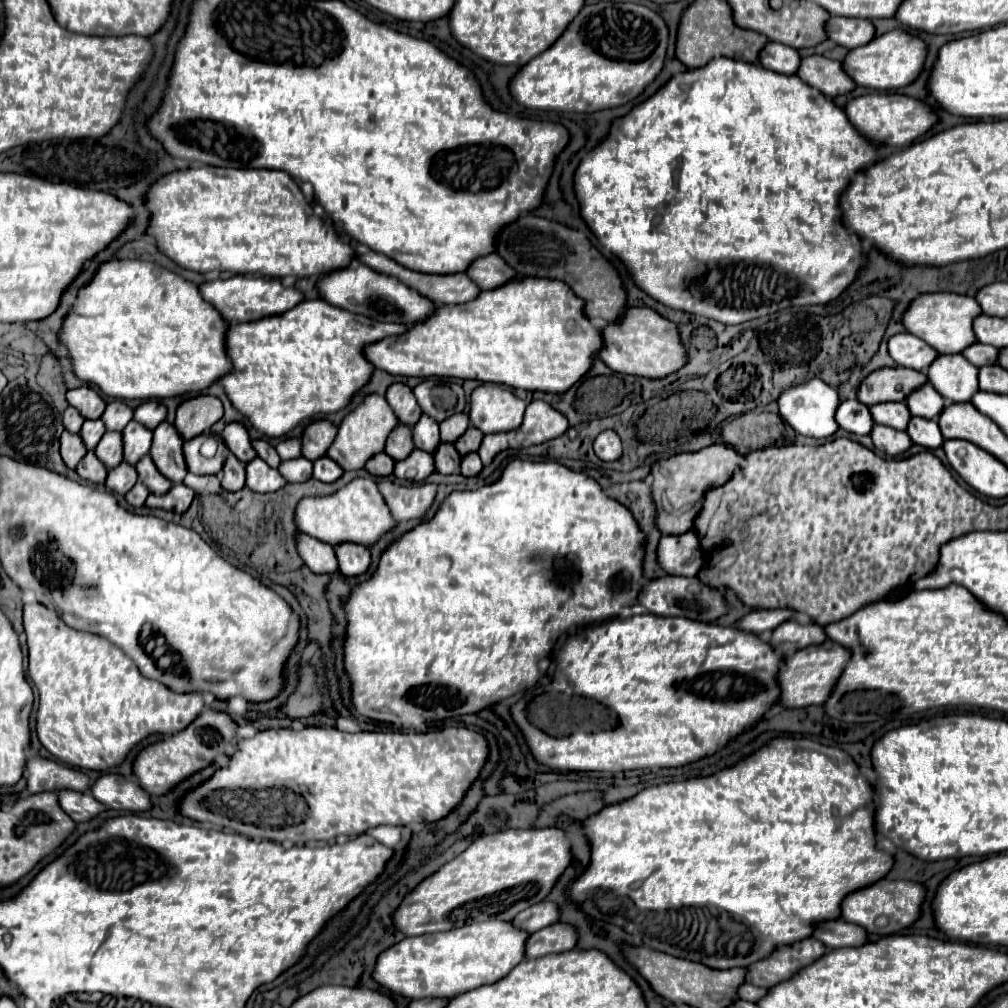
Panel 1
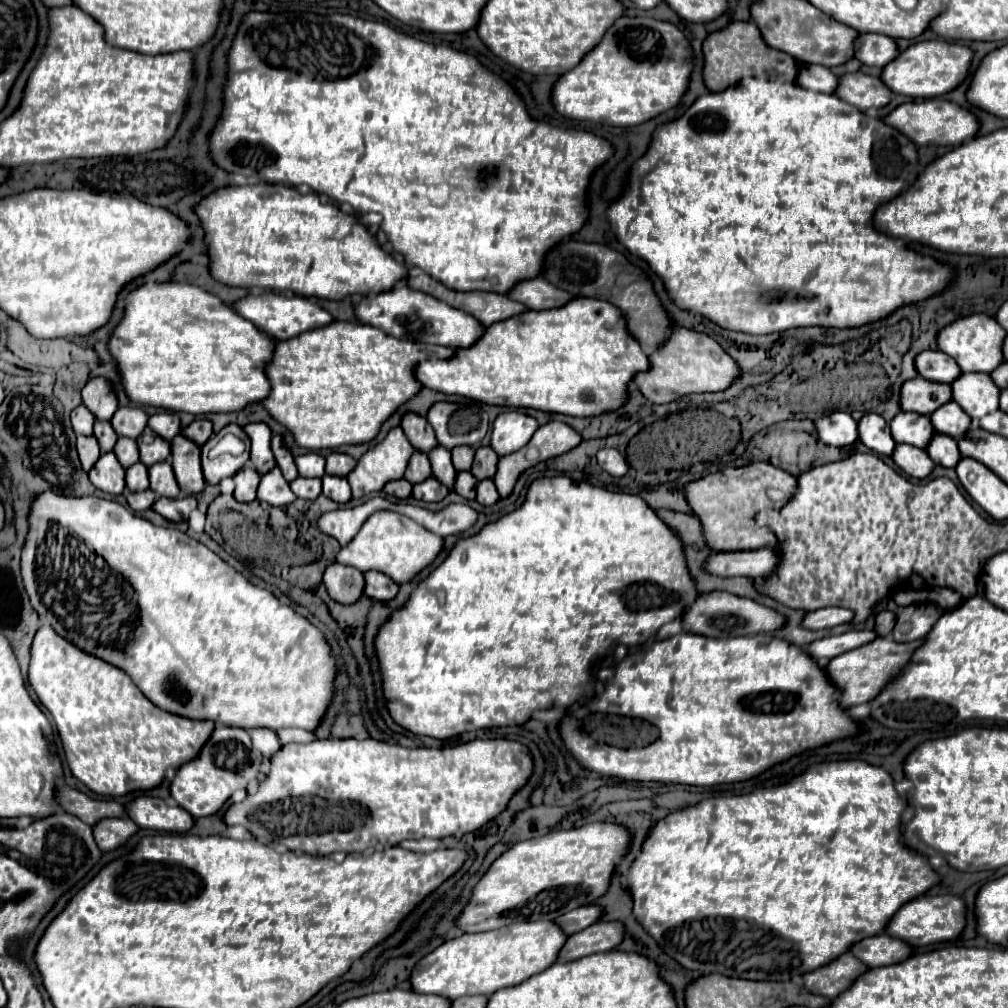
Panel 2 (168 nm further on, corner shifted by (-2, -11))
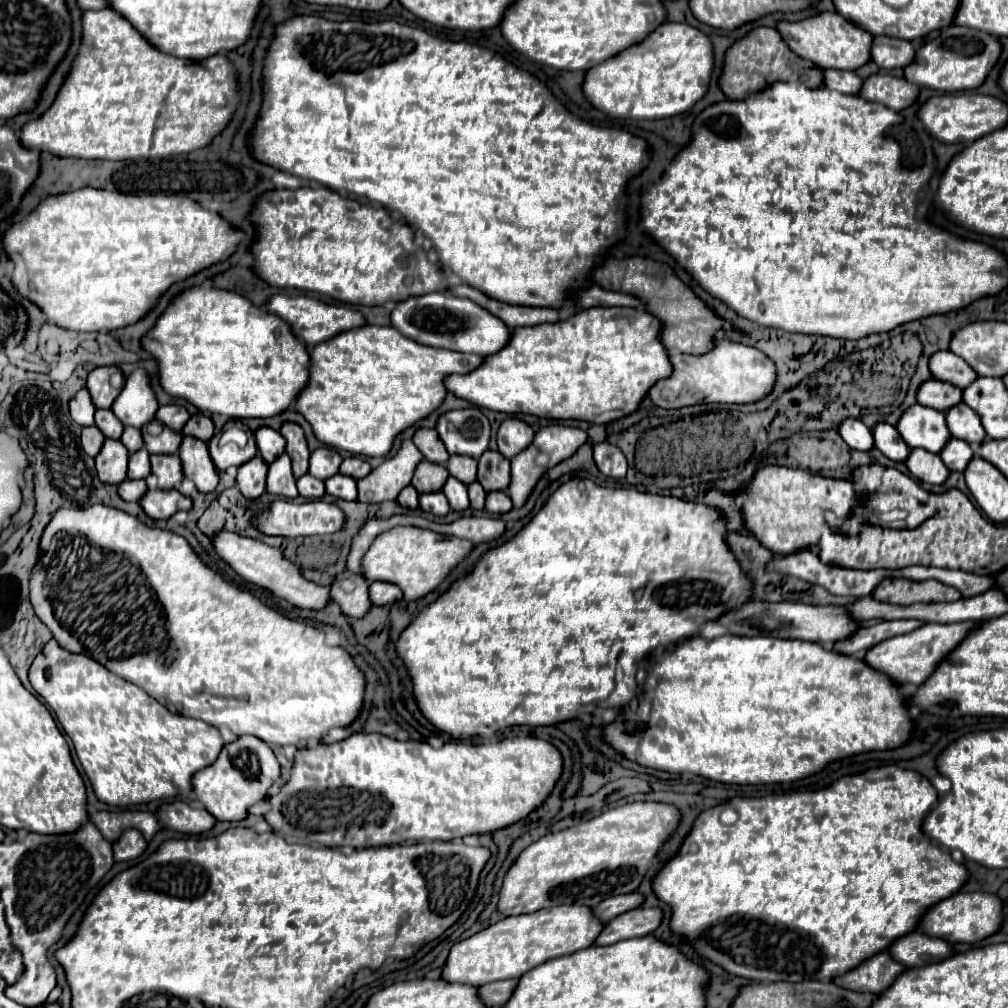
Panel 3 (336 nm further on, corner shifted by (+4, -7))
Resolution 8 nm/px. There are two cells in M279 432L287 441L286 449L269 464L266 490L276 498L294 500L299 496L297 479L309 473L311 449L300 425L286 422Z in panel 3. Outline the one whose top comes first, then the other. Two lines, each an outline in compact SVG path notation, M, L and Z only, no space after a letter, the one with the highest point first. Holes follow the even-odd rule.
M286 422L282 424L279 432L287 441L285 453L292 460L294 477L298 479L309 473L311 449L308 448L307 438L302 427L294 422Z
M286 453L279 455L273 463L269 464L266 490L268 494L281 499L294 500L299 496L292 460Z

